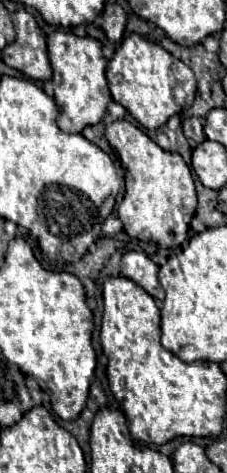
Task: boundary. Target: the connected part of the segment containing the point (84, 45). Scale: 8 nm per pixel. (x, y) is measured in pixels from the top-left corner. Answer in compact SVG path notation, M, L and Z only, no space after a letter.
M57 30L47 36L47 46L53 68L55 102L59 106L59 128L67 132L81 132L89 124L99 124L107 112L107 104L111 102L111 92L105 80L107 60L101 52L99 40Z

